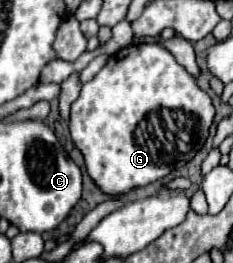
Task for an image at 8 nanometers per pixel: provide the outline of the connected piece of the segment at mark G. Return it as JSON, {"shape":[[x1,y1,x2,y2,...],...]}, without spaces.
{"shape":[[133,43,129,47,123,47,119,49,117,53,113,53,107,61,107,65,91,79,83,85,81,89,81,95,79,99,71,105,71,117,69,117,69,131,71,131,71,139,75,143,75,147,83,153,85,157,85,163,87,163,87,173,91,175,91,179,97,183,97,187,101,187,103,193,107,195,123,195,127,191,131,191,133,187,143,187,147,183,153,183,161,177,165,177,167,173,171,173,173,169,179,169,183,167,187,161,191,161,195,157,195,153,203,147,207,135,209,135,209,127,211,127,211,121,213,121,213,115,215,115,215,107,211,103,211,97,199,89,197,81,175,61,175,57,159,43]]}

